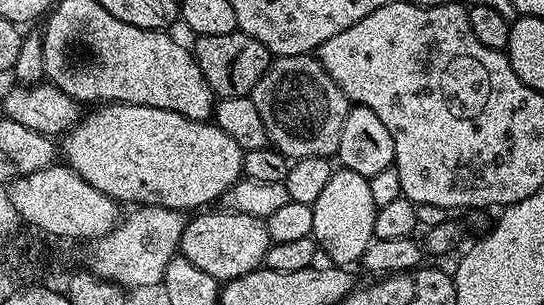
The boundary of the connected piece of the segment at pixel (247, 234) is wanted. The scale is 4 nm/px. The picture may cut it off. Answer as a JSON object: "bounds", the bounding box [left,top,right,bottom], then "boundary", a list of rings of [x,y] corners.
{"bounds":[180,210,271,282],"boundary":[[[214,210],[203,211],[201,214],[195,215],[198,216],[195,220],[191,219],[187,223],[180,245],[181,256],[188,258],[188,262],[192,262],[192,266],[204,270],[204,274],[212,274],[212,278],[216,278],[220,282],[231,280],[240,274],[248,274],[253,268],[259,267],[265,261],[266,252],[271,246],[266,221],[257,220],[248,214],[236,214],[225,210],[210,211]]]}

